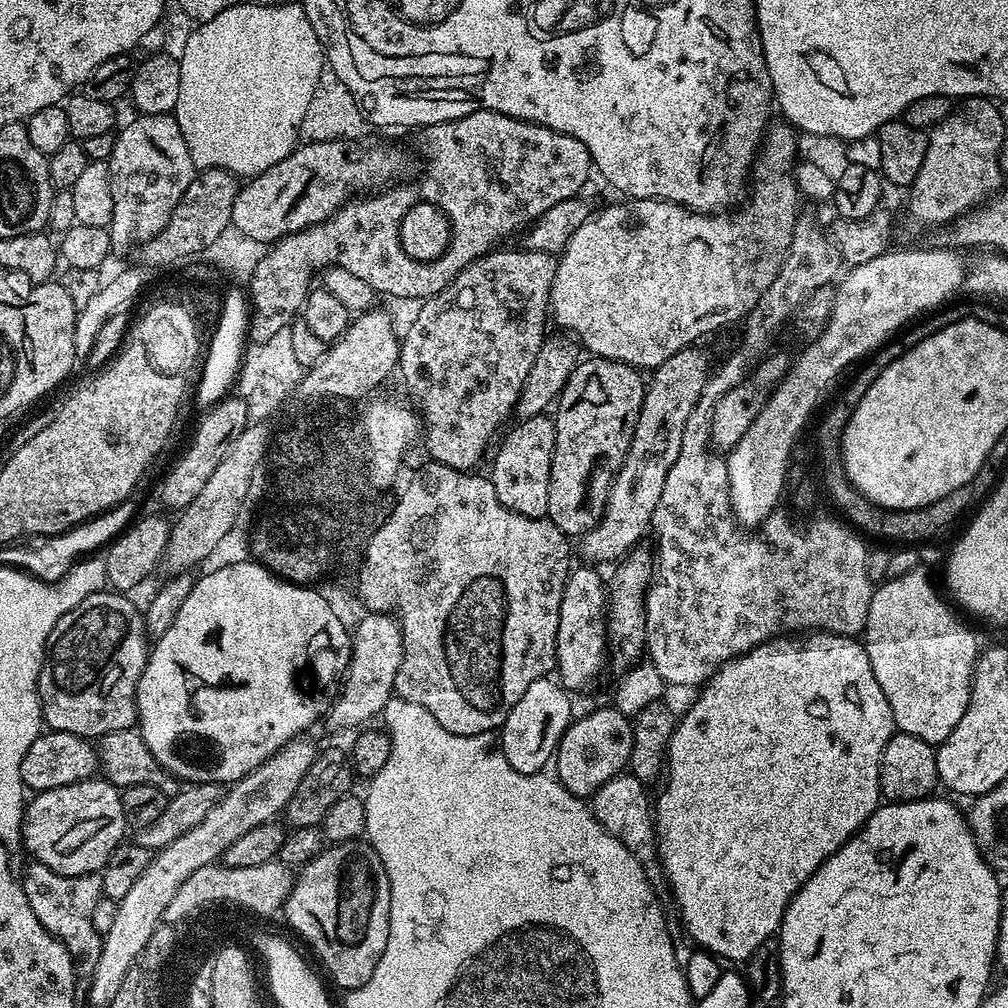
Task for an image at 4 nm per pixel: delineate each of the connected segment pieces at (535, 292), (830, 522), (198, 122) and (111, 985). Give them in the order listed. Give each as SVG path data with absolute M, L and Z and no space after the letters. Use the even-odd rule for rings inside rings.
M493 250L478 258L466 270L458 273L442 291L419 305L416 317L408 328L408 333L403 333L400 341L400 362L398 365L398 376L404 379L410 395L416 399L415 407L422 417L422 436L424 432L424 444L433 461L442 466L450 466L459 472L467 472L474 468L474 464L483 456L492 440L492 435L505 427L504 419L513 415L518 398L522 394L522 386L530 374L530 366L538 358L540 348L546 339L544 327L550 324L550 305L552 302L552 283L556 273L557 261L549 253L534 252L531 250L519 250L520 252L504 252L505 250Z
M705 414L705 422L707 424L700 424L700 428L696 428L696 420L688 420L684 427L682 434L682 450L678 450L678 458L674 458L674 462L670 466L670 470L666 474L666 482L662 486L662 498L658 498L658 506L654 506L654 514L652 515L652 522L650 525L650 536L656 539L656 548L654 547L654 559L652 562L652 576L648 582L648 593L644 595L644 617L646 618L646 630L644 631L644 642L646 645L646 656L652 662L654 669L661 675L665 685L676 688L692 688L703 685L712 676L720 665L724 664L727 660L734 660L736 657L741 656L743 652L750 651L751 648L756 648L760 644L767 644L773 638L783 637L785 634L792 634L788 632L800 632L803 628L812 628L808 630L819 630L821 632L836 632L839 636L855 637L857 634L863 633L866 626L866 618L870 610L870 598L874 591L874 581L868 576L868 553L870 551L869 545L864 545L861 533L853 530L843 519L833 518L830 516L827 520L816 520L816 524L788 524L788 520L784 520L784 516L772 516L772 520L768 520L768 528L764 528L764 532L760 532L760 536L752 536L752 540L744 540L744 536L736 536L735 529L731 529L731 520L728 516L728 504L725 500L725 479L724 468L727 466L727 459L719 451L713 449L710 443L708 434L708 424L712 421L712 414Z
M241 2L238 6L230 6L222 10L222 14L214 14L214 18L197 23L196 28L188 36L184 44L184 53L179 53L180 81L178 82L178 102L175 117L182 130L182 138L186 138L186 146L190 150L190 158L197 169L221 168L237 178L251 178L268 170L291 154L298 147L301 139L300 127L306 118L306 108L310 106L310 98L314 94L314 86L320 73L325 71L326 57L324 47L320 45L318 34L314 34L314 26L310 26L310 18L306 18L304 8L299 2L292 4L248 4Z
M303 735L286 742L286 746L282 746L270 759L262 762L262 766L231 785L216 803L214 810L210 810L210 814L206 814L206 818L198 822L198 826L186 830L182 838L174 838L174 842L153 855L146 870L142 870L134 886L130 886L130 890L126 890L124 897L117 903L114 922L110 922L110 930L103 933L103 948L99 956L95 957L96 969L92 972L92 985L88 988L90 995L110 998L118 994L118 986L122 986L130 969L128 964L135 961L136 955L143 953L155 928L163 921L164 911L170 900L190 874L207 864L217 863L225 850L238 842L238 838L242 838L242 834L254 830L254 826L275 821L279 817L276 815L279 812L281 815L287 809L290 798L294 798L294 790L298 790L298 782L306 778L306 770L310 770L310 766L318 760L316 744L308 739L307 735ZM116 962L128 963L118 965Z

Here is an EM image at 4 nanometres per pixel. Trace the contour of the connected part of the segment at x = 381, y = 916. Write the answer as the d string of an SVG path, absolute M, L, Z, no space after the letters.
M357 838L325 847L298 873L282 907L291 931L316 951L338 987L351 990L370 982L390 930L392 891L382 858L371 844Z

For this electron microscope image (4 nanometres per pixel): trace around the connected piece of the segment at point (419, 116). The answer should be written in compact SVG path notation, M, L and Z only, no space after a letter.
M372 80L372 88L356 88L352 91L361 112L369 125L377 124L380 128L416 128L423 129L429 124L445 124L447 120L457 120L471 112L496 112L498 104L484 107L484 96L466 96L466 88L460 88L460 96L436 96L436 88L396 88L396 80Z

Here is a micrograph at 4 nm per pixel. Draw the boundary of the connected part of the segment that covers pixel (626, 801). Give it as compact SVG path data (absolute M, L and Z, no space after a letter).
M621 774L607 780L592 797L592 809L595 819L611 834L621 839L625 849L635 853L648 884L658 894L669 891L664 865L659 860L655 839L655 823L650 798L644 792L645 785L631 774Z

